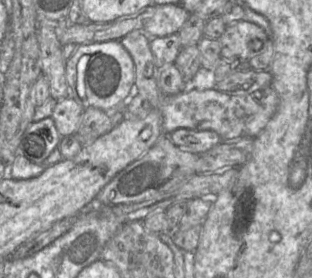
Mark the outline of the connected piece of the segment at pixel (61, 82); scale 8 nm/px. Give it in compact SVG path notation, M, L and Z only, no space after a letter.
M40 21L38 41L40 46L40 67L47 79L51 98L59 101L68 97L66 79L66 61L63 57L63 45L59 42L55 25L58 21Z

